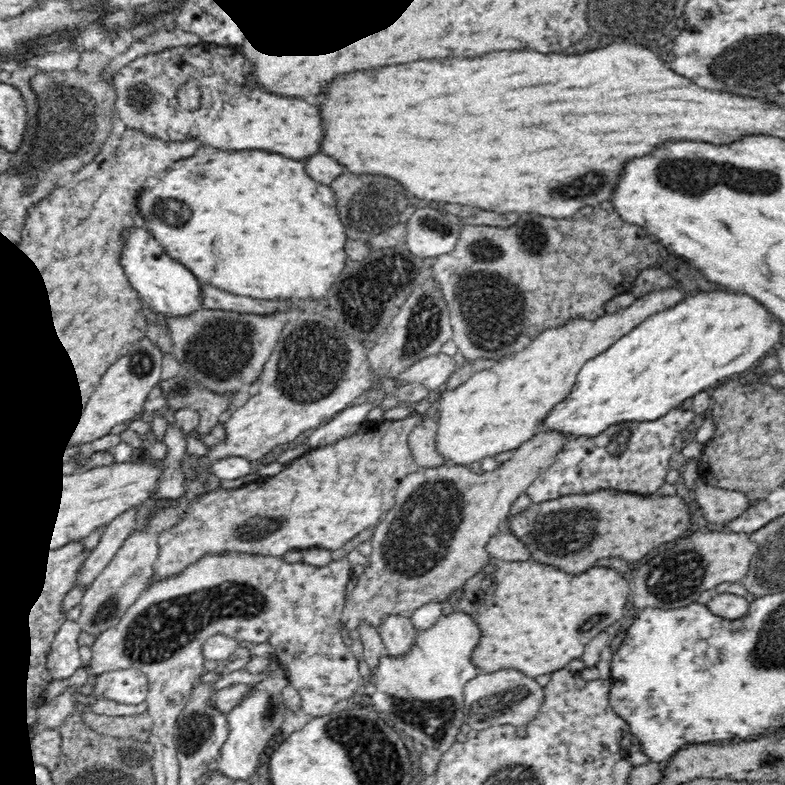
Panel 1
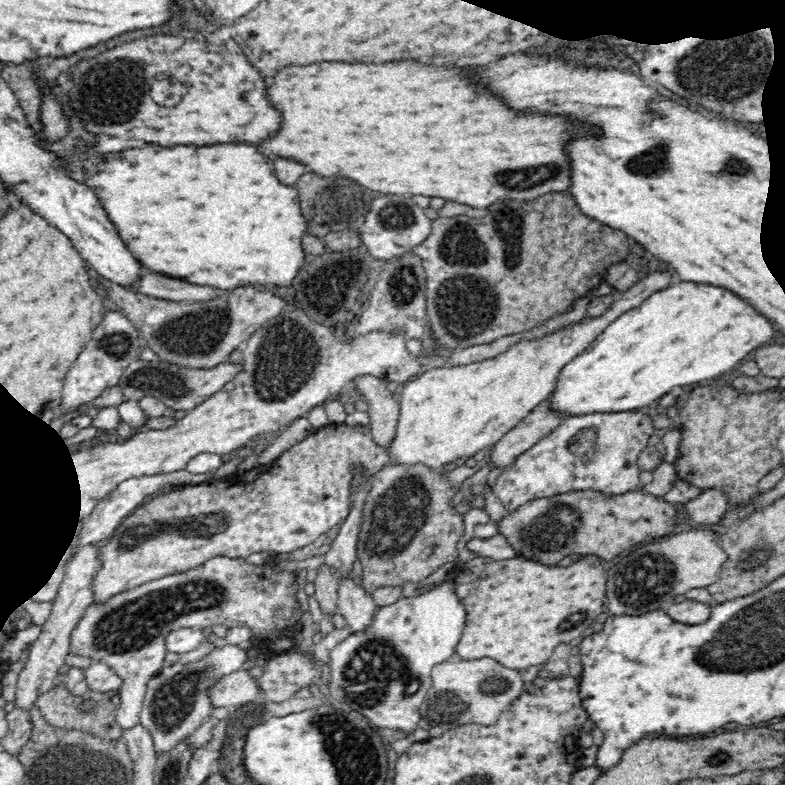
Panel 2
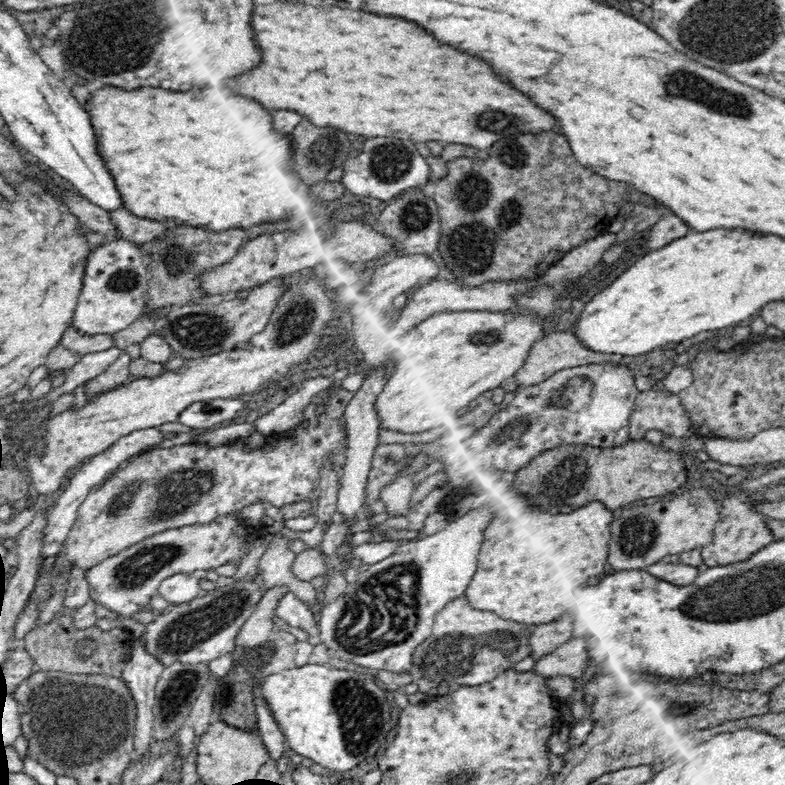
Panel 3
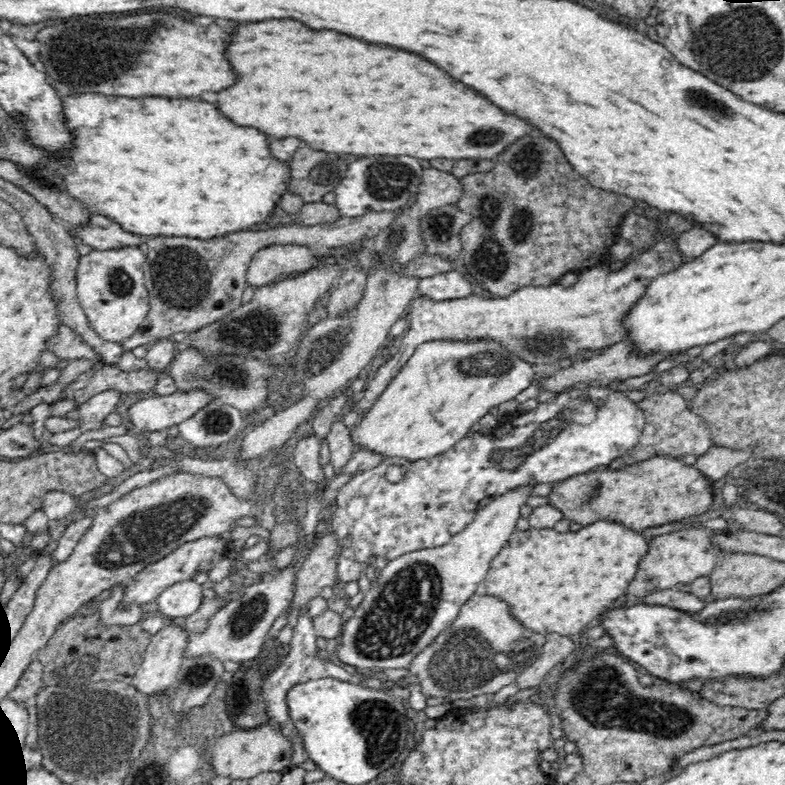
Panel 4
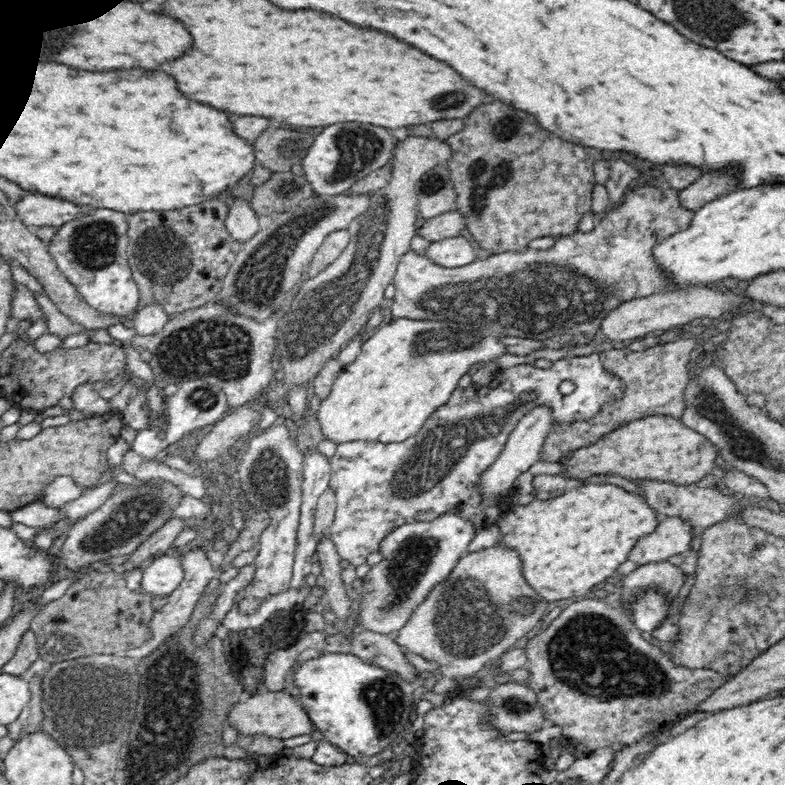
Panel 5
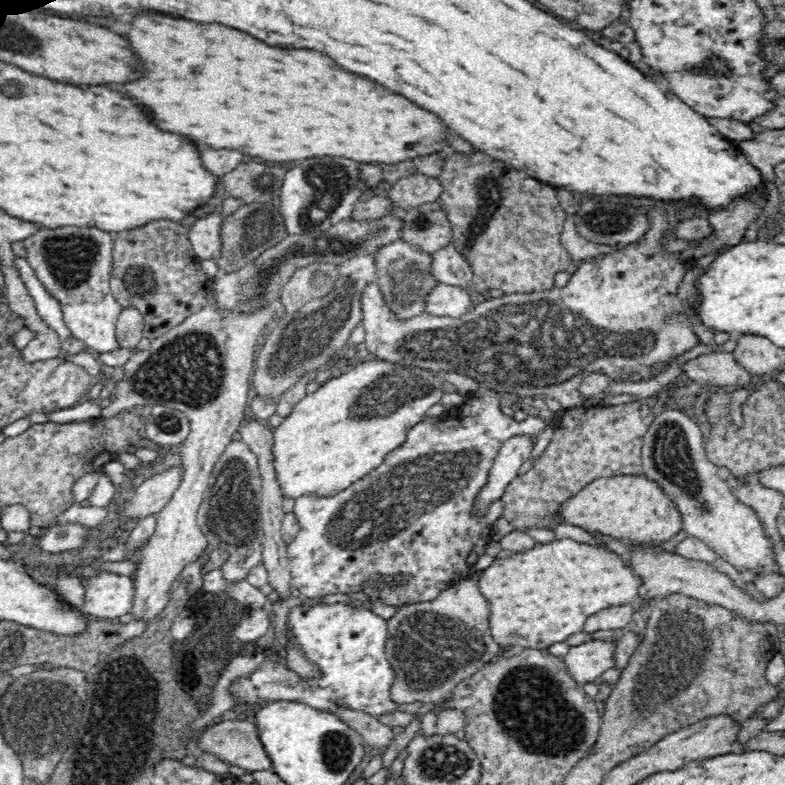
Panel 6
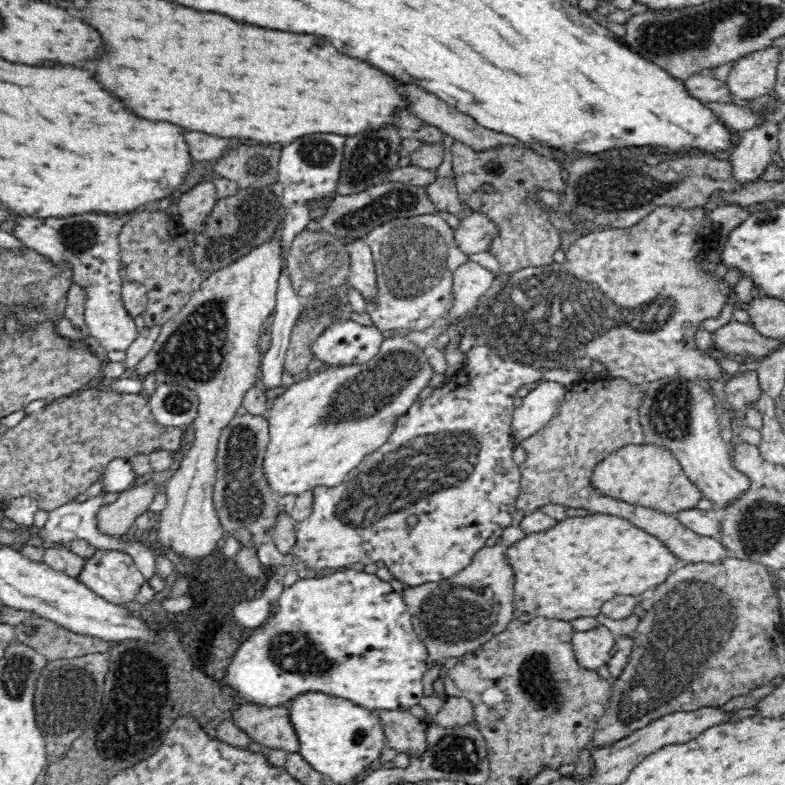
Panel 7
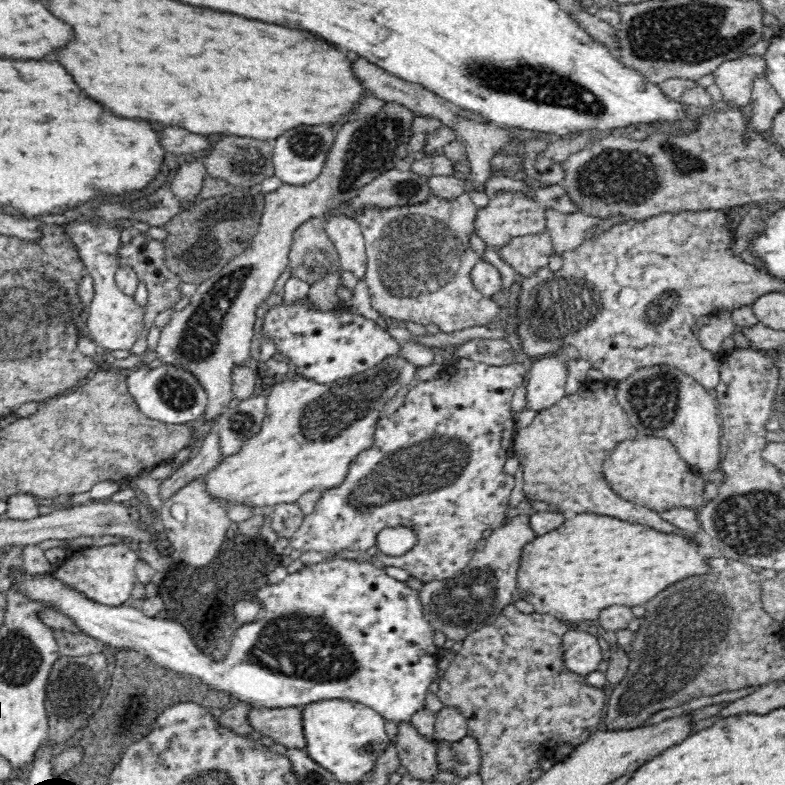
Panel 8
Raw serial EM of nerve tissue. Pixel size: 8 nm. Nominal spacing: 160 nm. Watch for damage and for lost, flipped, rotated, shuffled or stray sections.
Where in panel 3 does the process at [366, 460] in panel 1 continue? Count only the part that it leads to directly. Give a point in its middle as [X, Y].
[166, 488]

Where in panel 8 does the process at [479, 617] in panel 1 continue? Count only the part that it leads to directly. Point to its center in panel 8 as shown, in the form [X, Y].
[592, 562]

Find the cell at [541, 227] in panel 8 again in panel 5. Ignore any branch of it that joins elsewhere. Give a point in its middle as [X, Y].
[447, 226]

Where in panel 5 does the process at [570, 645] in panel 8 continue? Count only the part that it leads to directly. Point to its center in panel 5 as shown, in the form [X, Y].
[662, 575]

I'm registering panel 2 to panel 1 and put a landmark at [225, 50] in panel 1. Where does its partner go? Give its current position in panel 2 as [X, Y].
[204, 43]

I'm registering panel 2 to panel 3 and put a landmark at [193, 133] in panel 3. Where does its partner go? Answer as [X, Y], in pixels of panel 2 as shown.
[178, 183]

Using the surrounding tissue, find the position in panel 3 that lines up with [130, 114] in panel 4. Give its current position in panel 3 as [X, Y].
[123, 99]

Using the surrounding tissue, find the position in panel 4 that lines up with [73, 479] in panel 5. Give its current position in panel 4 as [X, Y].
[79, 499]

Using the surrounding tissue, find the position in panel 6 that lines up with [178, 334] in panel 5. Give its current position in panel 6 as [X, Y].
[153, 361]

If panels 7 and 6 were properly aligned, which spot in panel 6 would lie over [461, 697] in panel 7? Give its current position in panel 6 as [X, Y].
[444, 717]

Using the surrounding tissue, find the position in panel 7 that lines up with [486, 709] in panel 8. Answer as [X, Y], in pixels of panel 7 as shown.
[486, 709]

